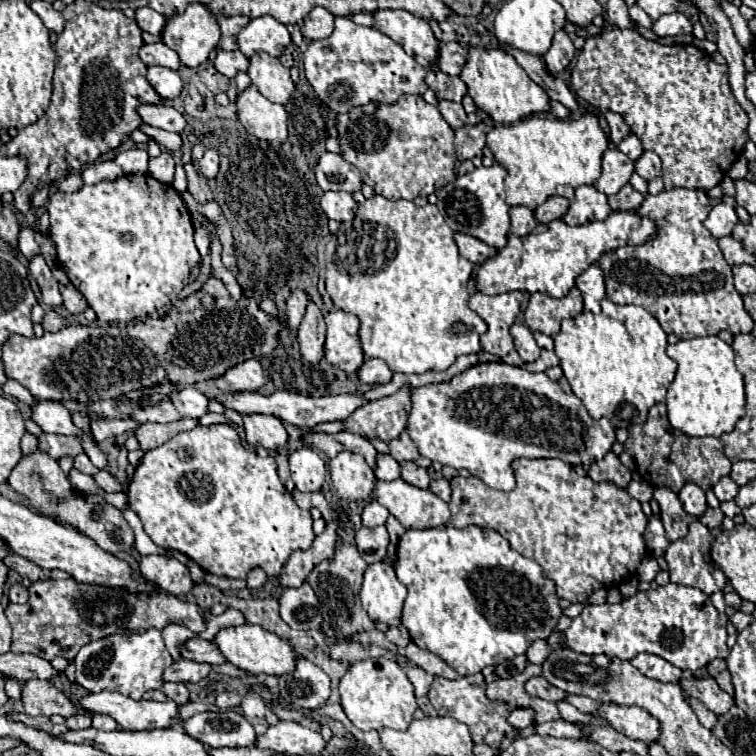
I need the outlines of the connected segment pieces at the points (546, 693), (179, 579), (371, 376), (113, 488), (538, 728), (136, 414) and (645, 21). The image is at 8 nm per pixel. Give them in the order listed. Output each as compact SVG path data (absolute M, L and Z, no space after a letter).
M532 677L530 681L526 681L524 687L526 687L526 693L530 697L540 697L540 699L552 701L552 703L558 703L558 701L566 699L566 693L562 689L552 687L544 677Z
M146 555L140 559L142 577L156 585L160 591L182 597L194 587L186 565L176 559L166 559L164 555Z
M368 359L368 361L364 361L364 365L358 371L360 381L368 383L368 385L388 383L388 381L392 381L392 375L394 373L392 373L392 369L388 369L388 363L380 361L380 359Z
M98 471L98 473L94 475L94 481L96 481L106 493L122 491L122 485L118 483L118 479L116 479L112 473L108 473L108 471Z
M564 719L558 721L546 721L546 723L534 723L534 731L538 735L550 735L550 737L566 737L566 739L584 739L578 725L568 723Z
M168 397L156 401L156 405L148 405L148 409L144 409L144 405L140 405L140 409L132 409L132 417L140 423L170 423L170 421L178 421L180 415L174 409L172 401Z
M637 3L629 8L629 15L632 20L642 25L643 27L647 29L652 28L652 20L648 17L644 10L638 6Z

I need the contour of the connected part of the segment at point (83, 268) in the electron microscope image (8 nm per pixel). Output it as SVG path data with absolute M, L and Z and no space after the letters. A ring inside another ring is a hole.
M122 175L114 181L84 185L76 193L54 193L48 201L50 237L56 243L58 265L96 311L98 323L128 323L170 305L184 289L186 273L200 261L194 245L190 211L180 193L150 175Z

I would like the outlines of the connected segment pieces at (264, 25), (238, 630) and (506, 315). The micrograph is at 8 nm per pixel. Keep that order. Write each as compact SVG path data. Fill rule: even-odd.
M270 15L250 19L246 27L238 33L238 49L250 57L256 51L266 51L268 55L280 57L280 53L290 43L288 29Z
M240 625L240 627L220 629L220 633L216 633L212 643L220 649L220 653L226 657L228 663L250 675L260 675L260 673L284 675L284 673L292 673L296 667L296 655L292 647L278 635L262 629L260 625Z
M476 291L470 297L470 309L476 311L488 325L488 331L480 339L484 351L504 357L514 349L512 335L508 329L520 313L522 297L524 293L520 291L510 291L502 295L486 295L482 291Z

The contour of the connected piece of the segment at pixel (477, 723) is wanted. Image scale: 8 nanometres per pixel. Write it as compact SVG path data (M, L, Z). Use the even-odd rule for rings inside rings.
M482 673L462 677L458 681L448 681L442 677L434 677L434 683L430 685L428 699L434 709L442 709L442 715L450 715L454 719L464 719L464 723L470 727L474 743L488 743L492 747L498 747L498 743L504 739L504 735L514 735L516 729L508 725L508 707L500 701L488 701L484 695L486 683Z

